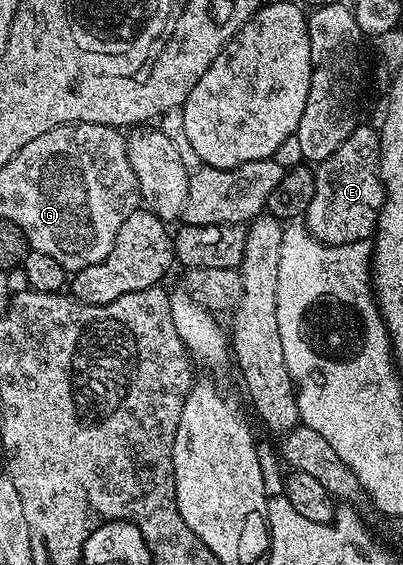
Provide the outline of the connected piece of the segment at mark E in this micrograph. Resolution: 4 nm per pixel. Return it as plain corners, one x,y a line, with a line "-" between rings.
364,122
357,123
350,138
330,154
321,164
315,165
314,198
303,214
302,220
308,233
323,244
353,244
368,240
376,231
376,220
380,217
380,207
384,204
384,186
380,182
380,133
375,127

